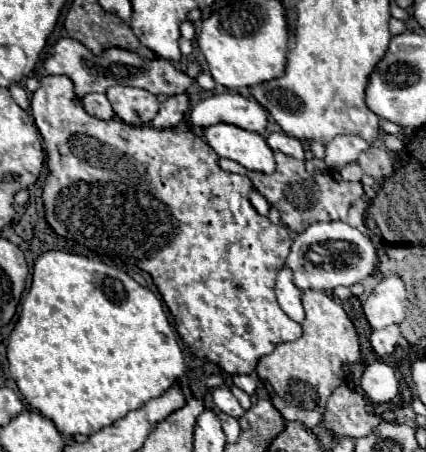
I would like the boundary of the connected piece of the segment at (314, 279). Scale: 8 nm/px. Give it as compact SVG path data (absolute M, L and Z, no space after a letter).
M341 220L315 222L293 240L285 266L293 272L293 284L299 290L331 292L337 286L353 286L367 278L377 266L377 254L369 236L361 234L357 228Z

